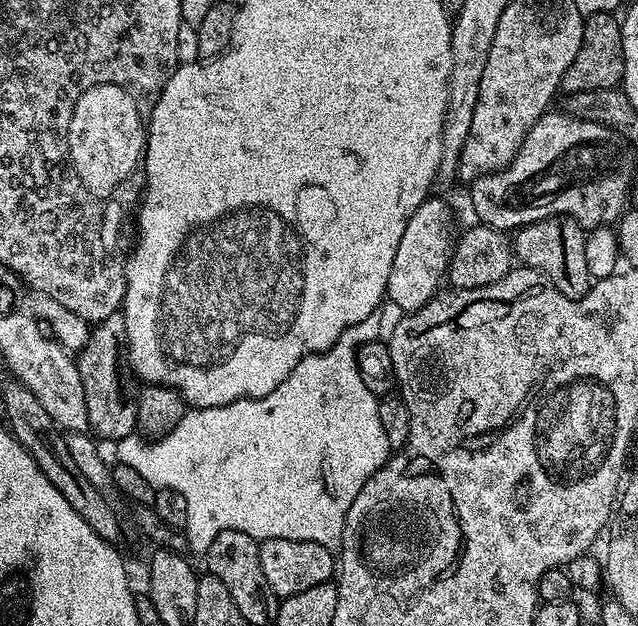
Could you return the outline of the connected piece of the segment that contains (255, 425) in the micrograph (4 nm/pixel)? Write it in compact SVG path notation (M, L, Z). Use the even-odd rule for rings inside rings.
M378 315L365 318L360 324L346 328L332 348L327 348L324 352L315 352L311 356L304 356L301 362L297 362L297 366L293 366L289 376L272 392L264 396L252 396L246 400L229 402L225 406L191 408L184 411L182 418L164 436L158 437L154 442L148 442L139 434L132 434L114 441L114 459L128 466L133 466L133 469L137 470L155 489L177 490L185 498L188 506L188 522L185 533L192 553L194 551L199 552L199 554L206 553L207 547L213 542L213 538L217 538L217 534L225 530L237 530L241 534L249 534L249 538L260 542L273 538L308 540L325 546L333 554L338 553L339 549L343 547L343 527L345 526L345 518L353 506L353 498L357 498L357 494L361 494L361 486L365 486L365 482L369 482L372 474L387 463L389 453L393 448L393 445L387 440L385 427L381 426L380 415L378 414L379 400L362 382L356 356L360 345L373 343L380 339L379 319Z

